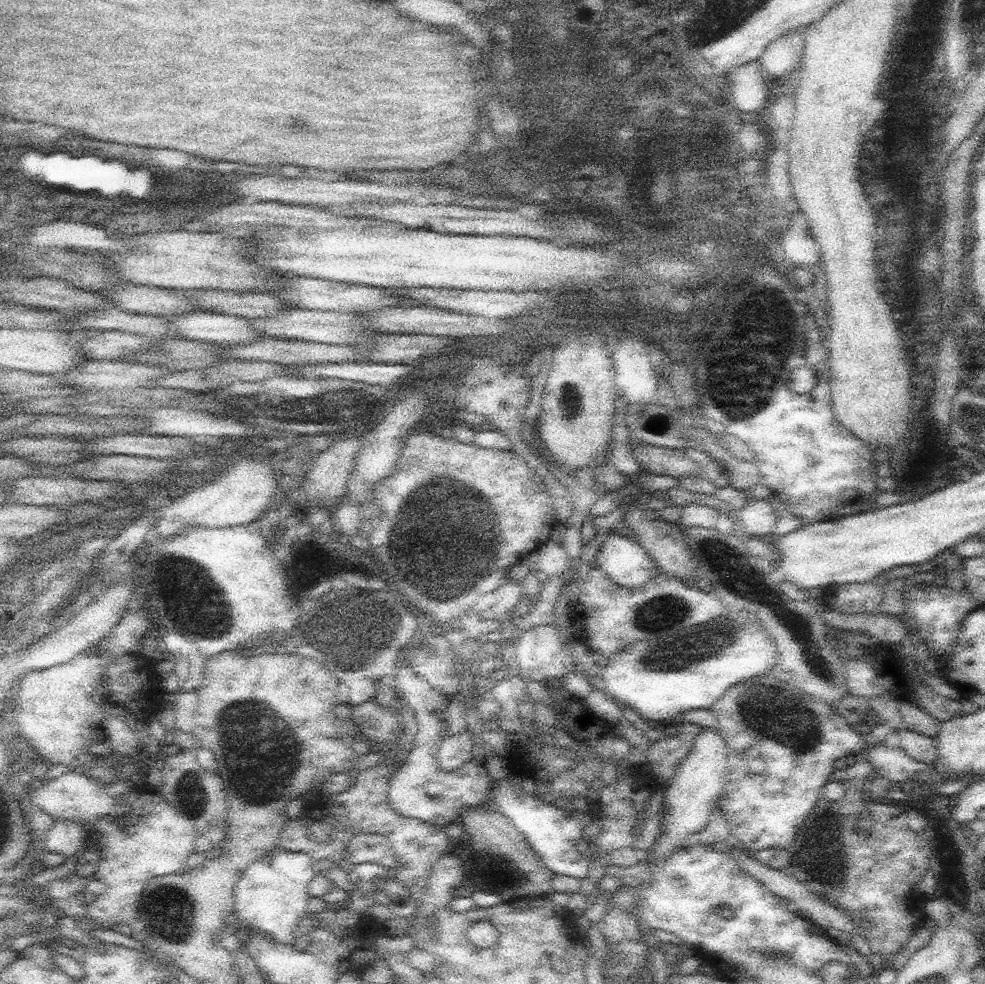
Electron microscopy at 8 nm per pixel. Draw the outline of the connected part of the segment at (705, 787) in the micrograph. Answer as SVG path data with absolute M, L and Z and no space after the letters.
M701 728L701 732L695 736L691 752L685 756L681 766L677 768L673 780L669 786L663 786L663 796L665 796L665 808L663 816L659 820L661 824L661 836L657 838L655 846L651 848L651 854L641 860L641 862L655 862L655 864L665 864L679 848L685 848L683 842L687 840L689 834L699 834L709 822L709 816L717 808L719 798L723 796L723 788L727 782L727 748L723 738L717 734L717 730Z

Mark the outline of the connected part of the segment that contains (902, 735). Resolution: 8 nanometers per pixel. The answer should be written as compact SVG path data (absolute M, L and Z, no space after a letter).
M899 728L899 748L915 762L919 764L929 764L933 766L937 762L937 750L935 750L935 740L929 736L923 736L921 732L909 730L909 728Z

